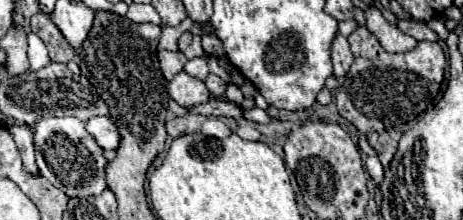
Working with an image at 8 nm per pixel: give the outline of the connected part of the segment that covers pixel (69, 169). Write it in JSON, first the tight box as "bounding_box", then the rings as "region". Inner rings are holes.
{"bounding_box":[16,116,108,196],"region":[[[50,116],[44,120],[38,120],[36,124],[24,124],[16,122],[18,126],[26,126],[34,134],[34,146],[36,146],[36,164],[40,168],[40,174],[56,188],[60,188],[66,196],[100,196],[106,188],[104,172],[108,168],[108,158],[104,156],[104,148],[88,136],[88,130],[84,128],[84,120],[76,120],[76,116]]]}

